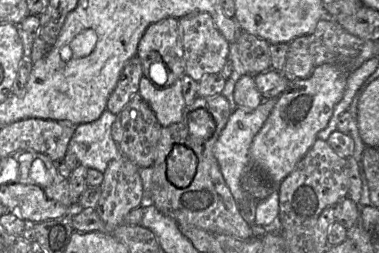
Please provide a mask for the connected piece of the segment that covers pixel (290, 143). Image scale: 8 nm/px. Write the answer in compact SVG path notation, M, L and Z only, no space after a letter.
M322 64L313 69L307 79L290 81L286 90L276 99L275 105L259 132L255 135L250 147L250 163L271 184L278 185L297 166L314 142L317 134L324 129L334 110L335 105L342 99L347 75L331 64Z

